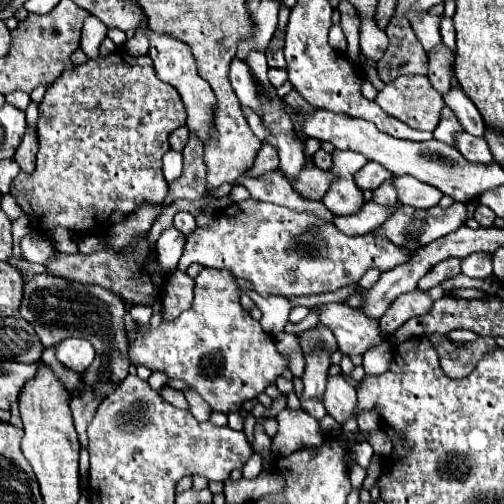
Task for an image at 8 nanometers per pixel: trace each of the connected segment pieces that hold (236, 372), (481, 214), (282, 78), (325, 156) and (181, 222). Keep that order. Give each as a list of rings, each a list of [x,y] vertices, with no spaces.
[[[204,268],[196,276],[196,286],[190,310],[148,334],[138,332],[134,346],[128,346],[130,362],[184,380],[214,412],[228,414],[232,406],[238,412],[244,402],[262,394],[282,376],[288,368],[288,358],[276,350],[272,336],[262,330],[260,322],[240,306],[240,288],[232,272]]]
[[[478,206],[476,208],[476,212],[474,212],[474,218],[476,218],[476,222],[482,226],[482,228],[490,228],[492,224],[494,224],[494,218],[496,218],[496,214],[488,208],[488,206]]]
[[[270,68],[270,70],[268,70],[268,78],[270,78],[270,84],[272,84],[274,88],[280,88],[280,86],[288,80],[288,74],[286,74],[286,70]]]
[[[322,148],[312,156],[312,160],[314,160],[314,164],[316,164],[318,168],[322,168],[322,170],[330,170],[330,168],[332,168],[332,154],[324,152]]]
[[[176,212],[174,216],[174,226],[184,232],[186,236],[192,234],[196,230],[196,222],[194,222],[194,216],[190,212]]]

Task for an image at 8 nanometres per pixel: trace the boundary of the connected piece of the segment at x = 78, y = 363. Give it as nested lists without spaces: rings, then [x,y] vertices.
[[[66,338],[56,348],[56,358],[72,372],[84,372],[94,360],[94,348],[84,338]]]

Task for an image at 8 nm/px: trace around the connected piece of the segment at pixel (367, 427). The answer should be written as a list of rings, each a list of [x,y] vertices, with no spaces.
[[[376,410],[358,412],[356,420],[358,420],[358,430],[360,432],[372,432],[372,430],[376,430],[380,426],[380,416],[378,416]]]

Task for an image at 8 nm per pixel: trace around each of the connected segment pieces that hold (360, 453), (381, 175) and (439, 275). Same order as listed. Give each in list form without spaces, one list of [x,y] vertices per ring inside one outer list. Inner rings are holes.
[[[368,441],[357,442],[351,449],[356,464],[366,469],[374,456],[373,448],[368,444]]]
[[[368,162],[364,168],[360,168],[360,172],[356,172],[356,186],[360,190],[376,190],[388,178],[392,178],[392,174],[384,166]]]
[[[452,258],[452,260],[442,260],[438,266],[432,268],[432,272],[428,272],[420,282],[418,282],[418,288],[420,290],[428,290],[432,286],[438,286],[440,282],[448,280],[448,278],[454,278],[460,274],[460,258]]]

